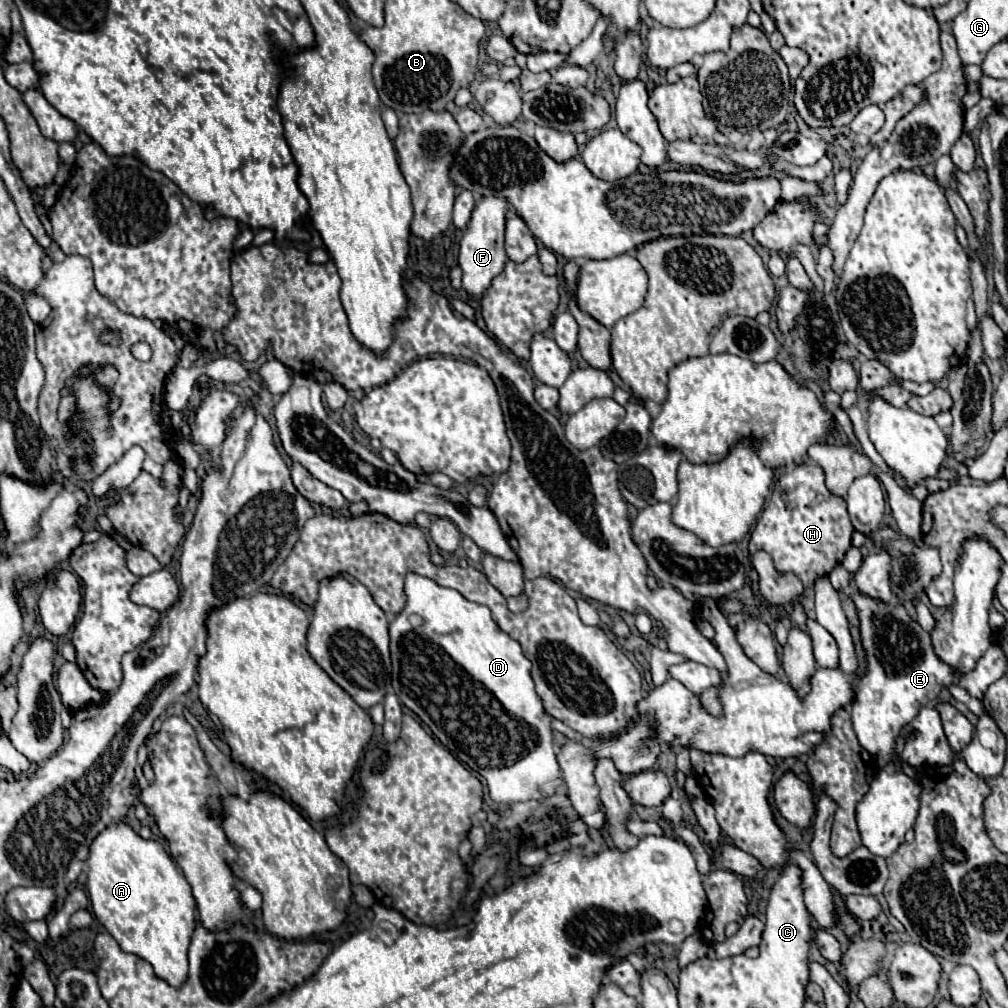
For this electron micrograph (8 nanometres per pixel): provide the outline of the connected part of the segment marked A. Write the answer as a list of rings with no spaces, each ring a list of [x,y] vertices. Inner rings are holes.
[[[118,821],[94,837],[86,865],[86,889],[96,919],[126,953],[146,959],[158,977],[178,987],[188,971],[186,947],[196,923],[196,903],[172,857],[158,841],[142,839],[130,825]]]

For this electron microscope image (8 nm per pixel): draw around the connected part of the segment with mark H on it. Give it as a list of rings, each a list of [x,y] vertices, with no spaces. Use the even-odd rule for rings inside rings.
[[[804,463],[788,471],[794,473],[784,477],[782,489],[776,487],[762,509],[748,541],[748,553],[752,557],[756,551],[766,551],[778,573],[794,573],[804,587],[814,587],[820,577],[828,575],[842,563],[850,549],[850,535],[854,527],[846,511],[846,501],[826,491],[822,469],[816,463]]]

